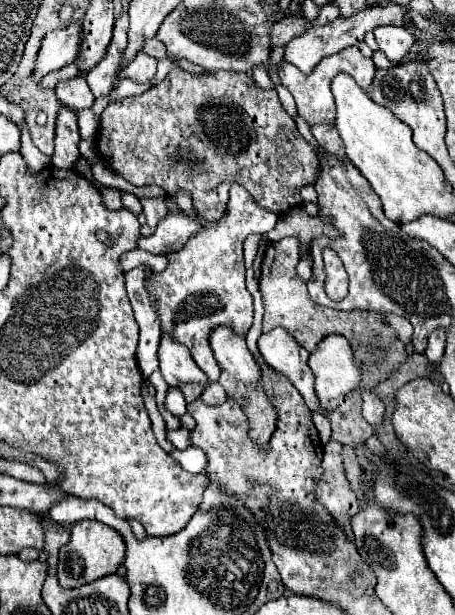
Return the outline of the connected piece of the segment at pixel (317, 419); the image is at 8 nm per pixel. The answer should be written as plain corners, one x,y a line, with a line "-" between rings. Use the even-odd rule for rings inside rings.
318,410
312,412
312,422
314,422
314,426
316,426
318,434
320,434
322,444
326,444
330,440
330,420
328,420
326,412
318,412

